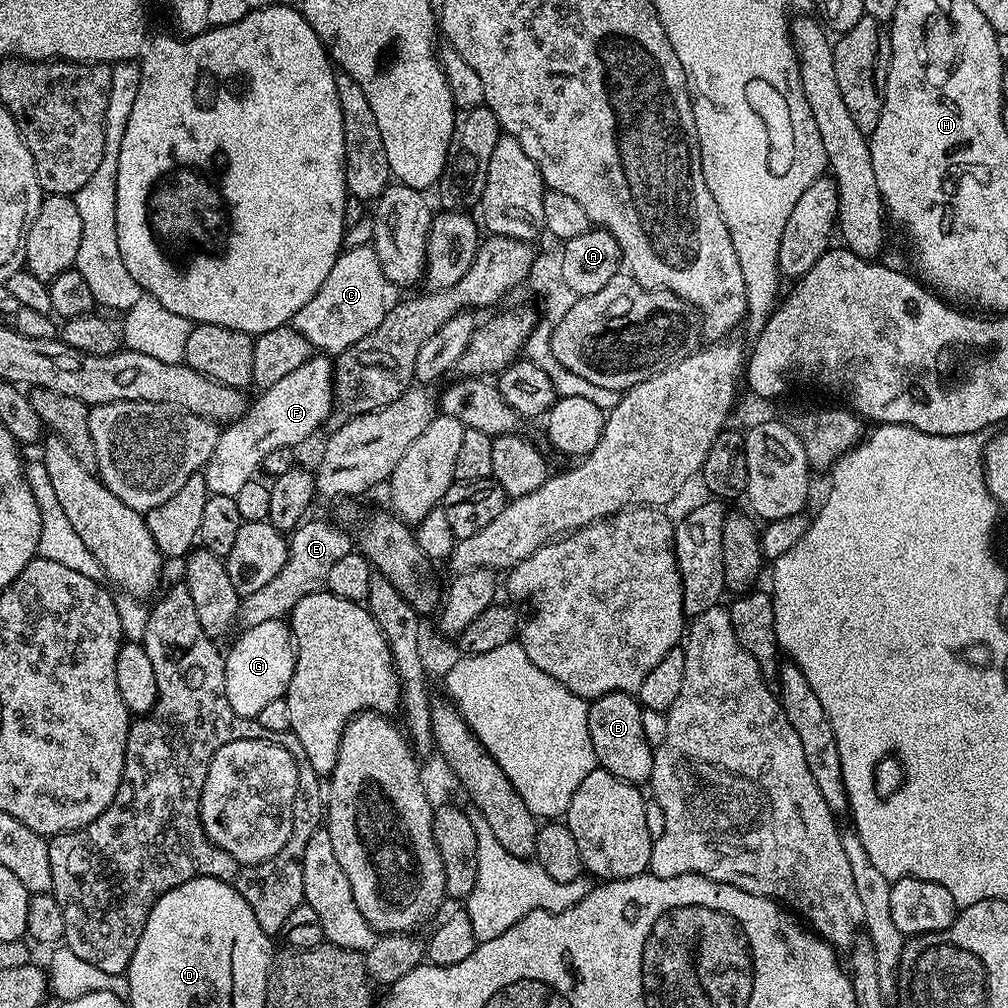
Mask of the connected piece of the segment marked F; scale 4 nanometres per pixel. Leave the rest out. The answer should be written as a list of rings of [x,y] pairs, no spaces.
[[[314,354],[298,370],[291,374],[286,374],[279,382],[274,382],[274,386],[263,389],[259,393],[257,400],[251,401],[250,407],[239,420],[231,421],[227,425],[228,429],[220,432],[218,442],[214,446],[214,454],[210,454],[208,463],[202,469],[204,481],[208,484],[209,493],[213,496],[235,496],[238,489],[245,482],[257,479],[260,467],[264,464],[264,459],[271,452],[276,452],[279,448],[292,448],[295,444],[300,444],[303,440],[308,440],[320,427],[329,423],[333,413],[333,361],[324,354]]]

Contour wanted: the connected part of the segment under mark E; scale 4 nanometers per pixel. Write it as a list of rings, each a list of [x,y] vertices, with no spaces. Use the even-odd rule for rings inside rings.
[[[308,518],[291,531],[286,566],[278,570],[274,582],[266,582],[262,590],[254,590],[254,594],[245,596],[240,601],[238,620],[244,628],[258,626],[270,620],[284,620],[291,613],[292,607],[302,598],[306,598],[306,594],[314,594],[327,585],[330,570],[334,570],[334,565],[341,558],[346,558],[346,554],[354,548],[353,537],[349,533],[347,536],[343,527],[329,520]]]

